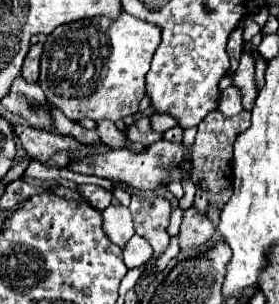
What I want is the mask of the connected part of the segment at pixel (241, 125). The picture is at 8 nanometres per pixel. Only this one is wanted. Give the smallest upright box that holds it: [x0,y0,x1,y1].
[192,111,250,193]

